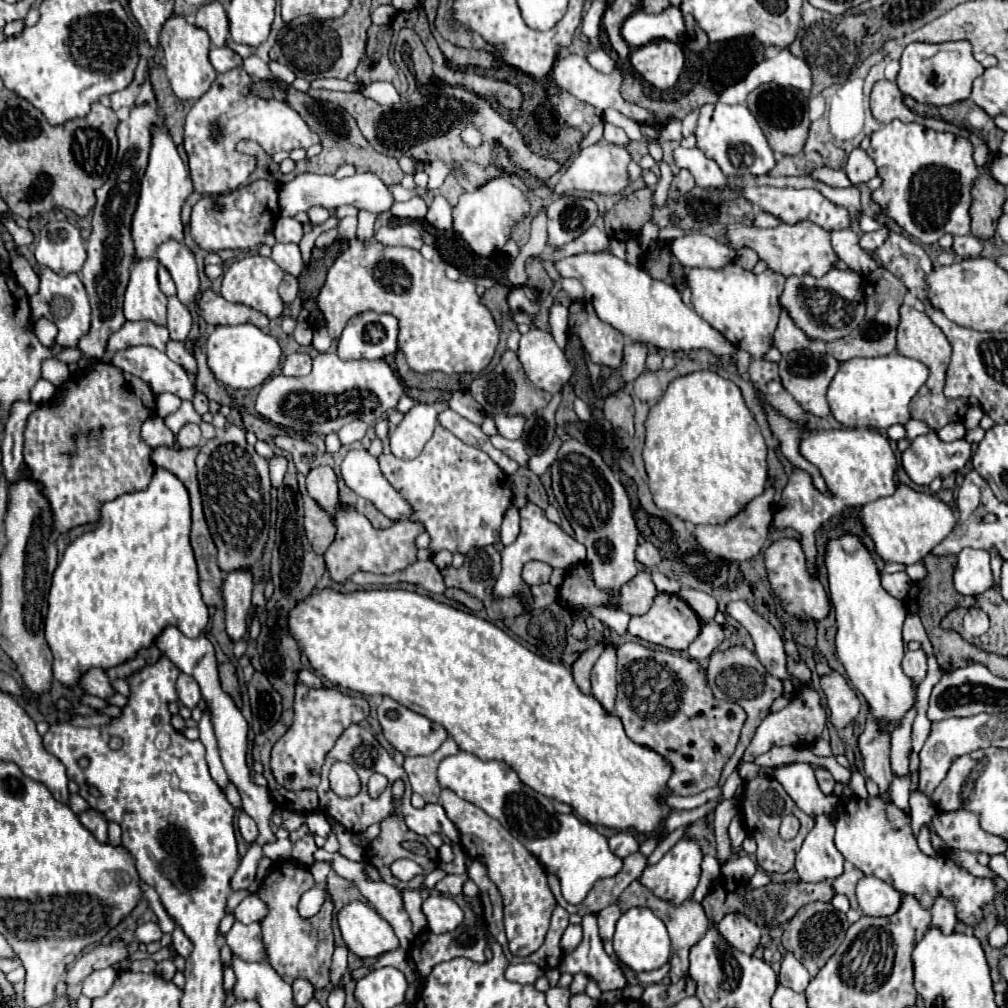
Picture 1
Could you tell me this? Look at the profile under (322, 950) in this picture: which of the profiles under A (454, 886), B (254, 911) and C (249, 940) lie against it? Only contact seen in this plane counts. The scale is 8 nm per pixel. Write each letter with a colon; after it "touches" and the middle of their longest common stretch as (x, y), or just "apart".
A: apart
B: touches (266, 905)
C: touches (261, 940)

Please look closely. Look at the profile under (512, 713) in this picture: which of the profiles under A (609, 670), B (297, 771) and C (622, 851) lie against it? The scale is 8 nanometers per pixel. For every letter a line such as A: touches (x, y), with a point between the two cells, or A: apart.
A: touches (600, 704)
B: touches (343, 690)
C: touches (625, 829)

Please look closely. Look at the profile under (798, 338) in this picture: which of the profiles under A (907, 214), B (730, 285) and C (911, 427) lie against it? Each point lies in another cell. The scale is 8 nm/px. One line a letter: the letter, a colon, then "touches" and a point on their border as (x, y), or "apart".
A: apart
B: touches (776, 328)
C: apart

